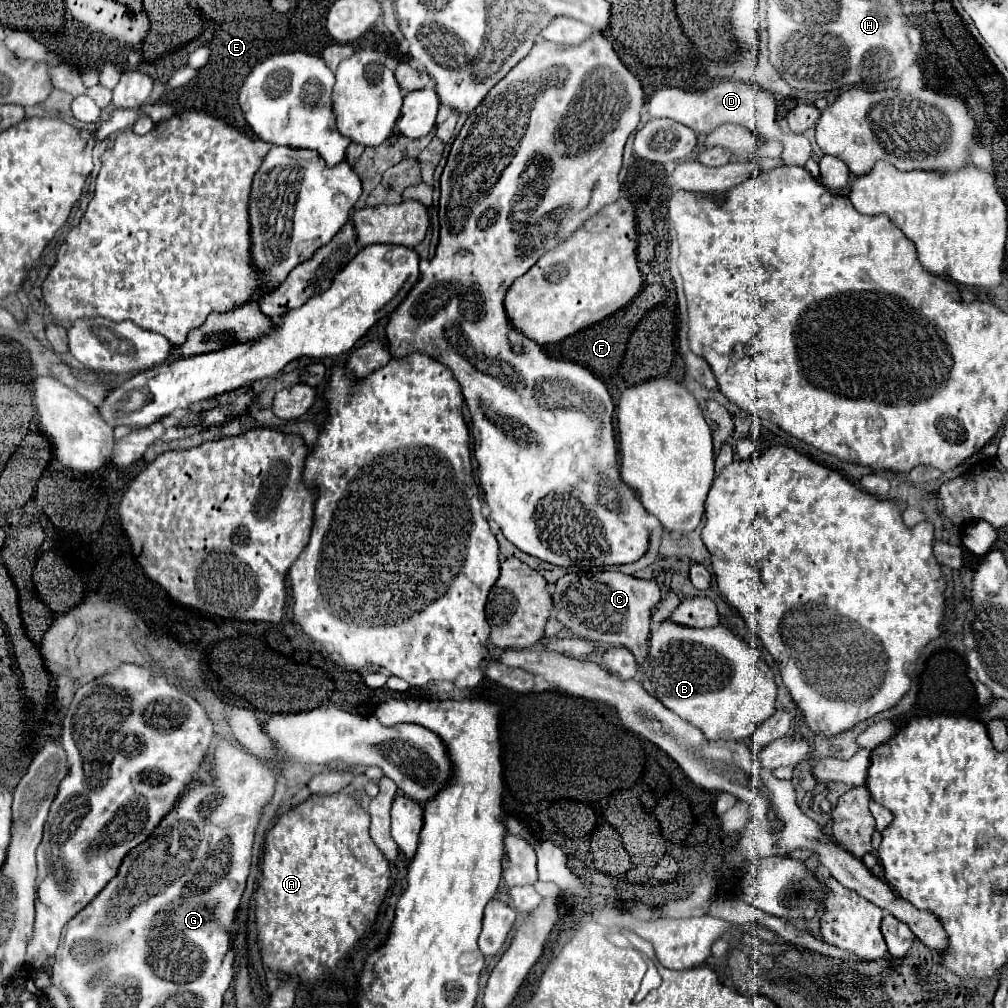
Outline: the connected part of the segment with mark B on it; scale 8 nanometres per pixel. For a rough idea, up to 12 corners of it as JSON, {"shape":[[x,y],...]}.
{"shape":[[728,627],[650,635],[642,687],[708,739],[774,715],[774,673]]}

